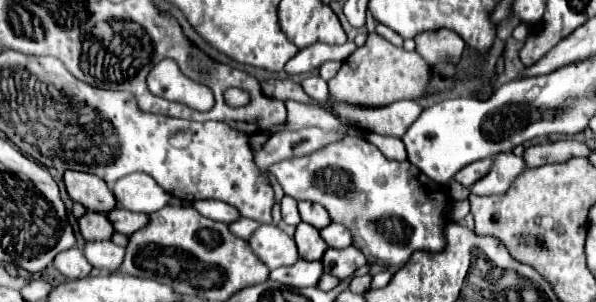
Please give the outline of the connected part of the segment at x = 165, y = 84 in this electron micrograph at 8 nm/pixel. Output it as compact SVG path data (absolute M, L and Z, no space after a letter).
M163 60L159 62L149 78L147 78L147 86L151 92L157 92L157 96L167 98L167 100L179 100L183 104L189 104L191 108L203 110L207 106L205 100L209 100L209 104L213 104L213 94L211 90L207 90L201 84L193 84L193 80L189 80L179 66L175 66L173 60Z

